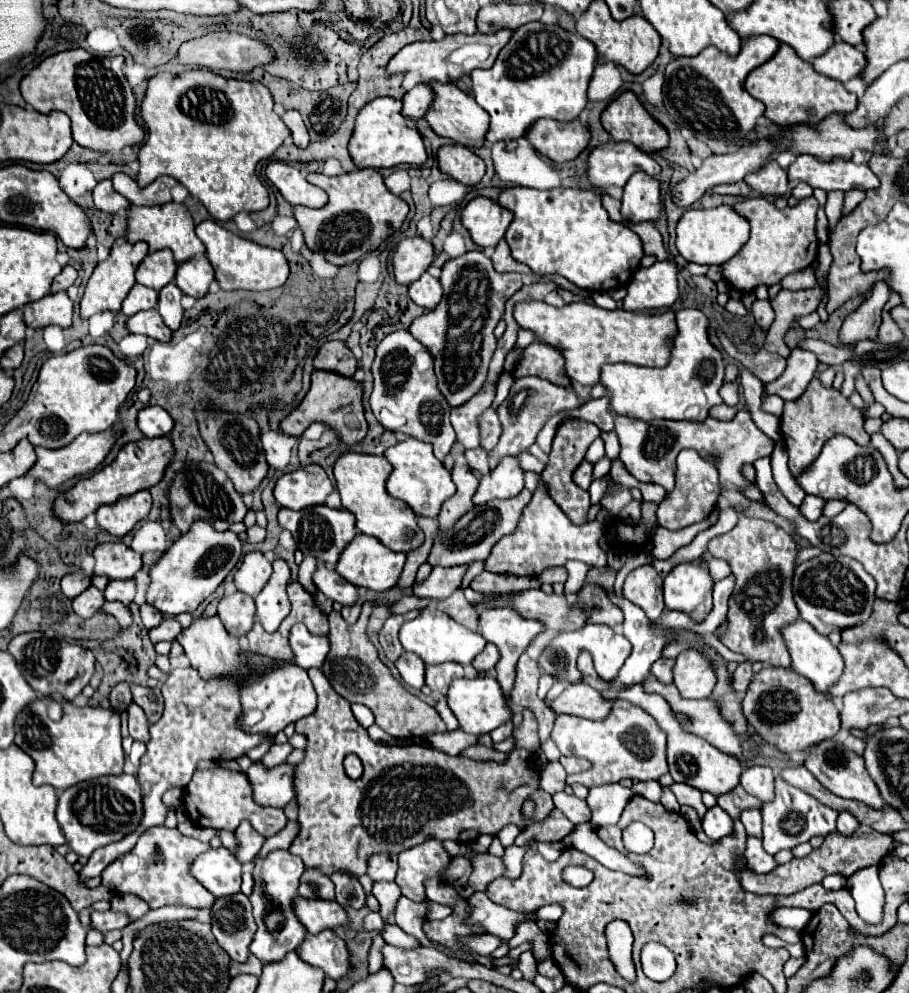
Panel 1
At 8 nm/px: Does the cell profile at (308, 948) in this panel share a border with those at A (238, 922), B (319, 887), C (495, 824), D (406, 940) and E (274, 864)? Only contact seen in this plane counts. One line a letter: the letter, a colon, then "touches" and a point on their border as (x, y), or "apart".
A: apart
B: apart
C: apart
D: apart
E: touches (302, 941)

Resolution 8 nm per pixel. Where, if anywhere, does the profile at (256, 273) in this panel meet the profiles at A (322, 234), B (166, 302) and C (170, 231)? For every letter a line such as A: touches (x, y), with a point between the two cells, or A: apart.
A: apart
B: apart
C: touches (200, 239)

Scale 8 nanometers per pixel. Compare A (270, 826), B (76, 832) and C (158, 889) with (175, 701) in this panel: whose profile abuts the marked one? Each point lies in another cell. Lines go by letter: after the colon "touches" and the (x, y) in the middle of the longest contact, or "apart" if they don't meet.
A: touches (190, 779)
B: touches (140, 820)
C: touches (132, 848)

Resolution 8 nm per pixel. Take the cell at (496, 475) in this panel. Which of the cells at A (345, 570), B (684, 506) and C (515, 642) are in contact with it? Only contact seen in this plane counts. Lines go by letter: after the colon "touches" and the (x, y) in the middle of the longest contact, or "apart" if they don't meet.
A: apart
B: apart
C: apart

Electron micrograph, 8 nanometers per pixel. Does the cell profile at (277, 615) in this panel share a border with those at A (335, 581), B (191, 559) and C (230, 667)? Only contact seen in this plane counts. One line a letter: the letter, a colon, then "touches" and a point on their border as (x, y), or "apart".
A: apart
B: apart
C: apart

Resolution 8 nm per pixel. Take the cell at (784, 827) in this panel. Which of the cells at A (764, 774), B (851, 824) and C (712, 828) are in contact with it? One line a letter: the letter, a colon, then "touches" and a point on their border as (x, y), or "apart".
A: touches (773, 792)
B: touches (836, 821)
C: apart

